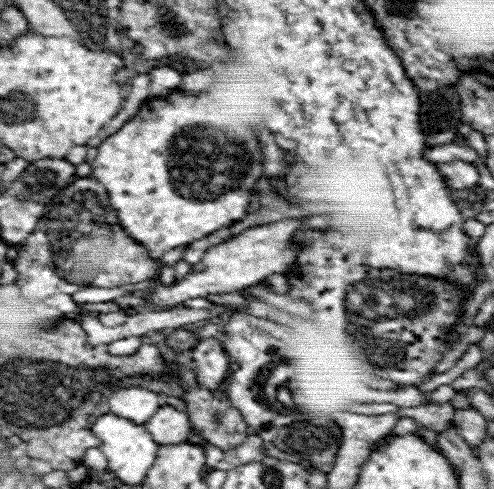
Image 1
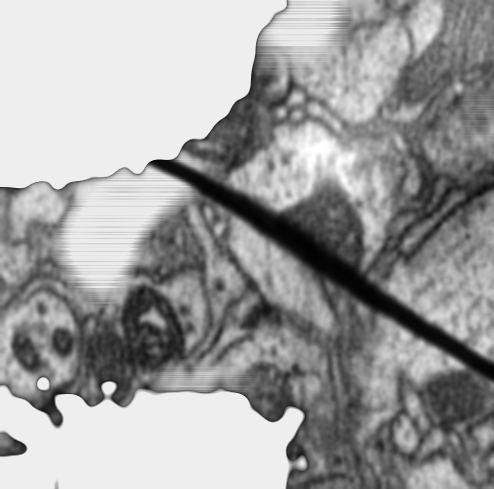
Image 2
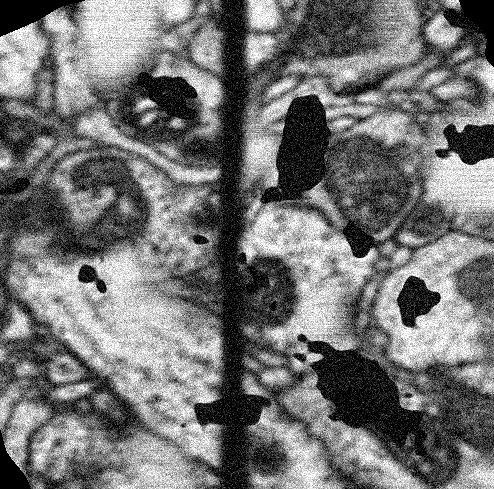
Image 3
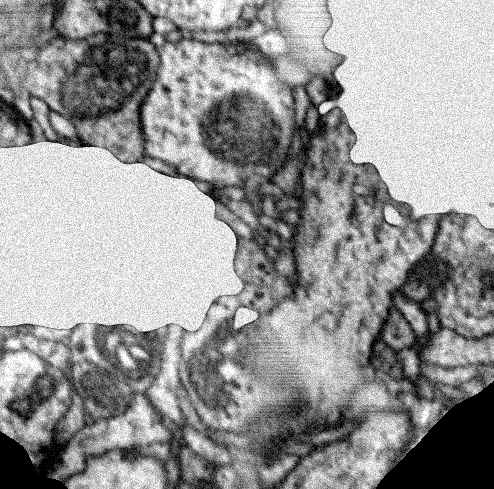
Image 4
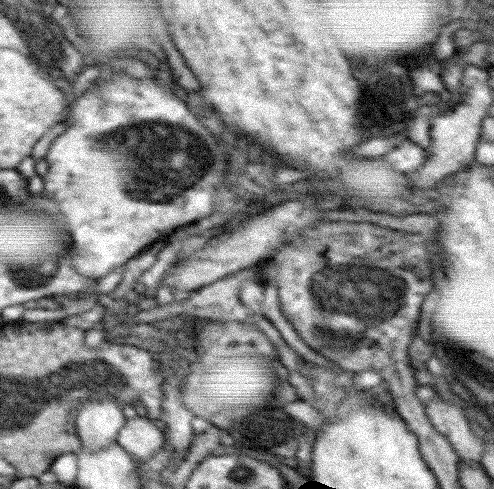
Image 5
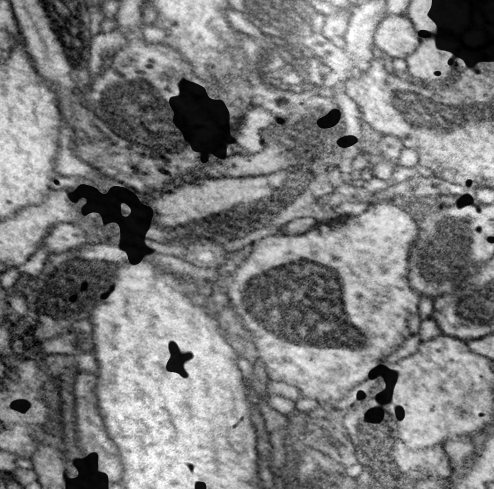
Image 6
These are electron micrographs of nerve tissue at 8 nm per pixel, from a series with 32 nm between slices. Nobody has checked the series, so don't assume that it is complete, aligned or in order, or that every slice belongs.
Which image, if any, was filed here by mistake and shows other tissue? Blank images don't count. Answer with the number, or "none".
none

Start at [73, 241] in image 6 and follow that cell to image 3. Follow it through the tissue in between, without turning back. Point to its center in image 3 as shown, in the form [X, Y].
[62, 368]

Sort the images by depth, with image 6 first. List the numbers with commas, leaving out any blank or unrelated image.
6, 5, 2, 1, 4, 3

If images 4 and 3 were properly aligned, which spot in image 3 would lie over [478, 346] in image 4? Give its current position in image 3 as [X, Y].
[21, 441]

